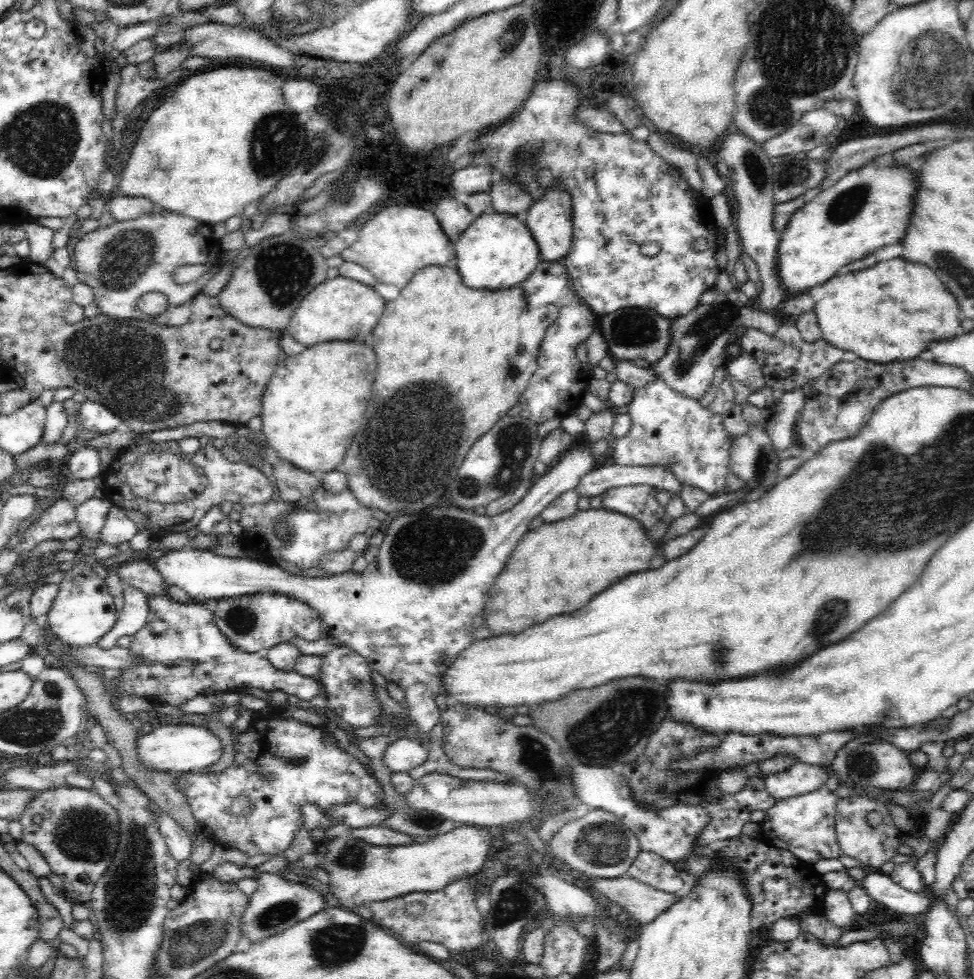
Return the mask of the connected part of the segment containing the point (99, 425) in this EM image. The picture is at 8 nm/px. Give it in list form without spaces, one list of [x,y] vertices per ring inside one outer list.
[[[86,399],[78,405],[78,422],[86,430],[101,434],[112,432],[123,420],[102,403]]]

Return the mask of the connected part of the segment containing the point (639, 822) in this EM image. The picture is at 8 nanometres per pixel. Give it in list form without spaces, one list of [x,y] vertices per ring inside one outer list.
[[[572,764],[572,783],[574,783],[578,800],[588,808],[600,809],[616,815],[616,818],[620,819],[622,824],[630,828],[638,837],[641,850],[655,852],[671,863],[686,856],[686,853],[693,847],[696,835],[700,834],[700,830],[708,822],[707,814],[694,805],[676,804],[662,812],[654,812],[638,806],[630,796],[628,783],[615,773],[614,768]]]

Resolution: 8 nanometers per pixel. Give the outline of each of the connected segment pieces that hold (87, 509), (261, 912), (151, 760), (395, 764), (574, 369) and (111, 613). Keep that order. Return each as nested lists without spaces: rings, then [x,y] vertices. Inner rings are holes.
[[[94,497],[82,504],[76,504],[76,522],[79,534],[86,540],[100,540],[100,530],[104,528],[112,502],[106,498]]]
[[[263,872],[256,879],[258,887],[248,896],[248,904],[240,913],[238,923],[239,939],[246,940],[250,946],[292,928],[296,923],[306,920],[324,907],[322,895],[315,889],[289,883],[276,873]]]
[[[191,724],[178,726],[155,725],[152,732],[135,740],[137,762],[146,770],[166,774],[198,771],[214,764],[220,758],[220,741],[209,729]]]
[[[400,738],[385,746],[381,754],[381,763],[392,774],[396,774],[420,766],[427,756],[428,749],[420,746],[416,739]]]
[[[562,262],[541,263],[539,268],[521,282],[520,287],[528,310],[542,309],[547,304],[554,304],[558,308],[557,318],[545,328],[545,336],[539,344],[537,368],[532,371],[528,386],[517,402],[520,406],[519,415],[539,425],[548,418],[563,419],[583,402],[592,378],[590,372],[582,368],[576,357],[576,350],[580,344],[586,344],[592,332],[596,332],[598,317],[576,294]]]
[[[86,561],[75,564],[72,570],[66,572],[66,578],[59,584],[59,588],[60,591],[46,615],[49,629],[71,647],[88,648],[97,645],[98,640],[112,630],[118,619],[112,596],[101,572],[94,572]]]

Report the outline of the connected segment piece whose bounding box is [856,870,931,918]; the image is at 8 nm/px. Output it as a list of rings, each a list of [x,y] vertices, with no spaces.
[[[870,870],[856,882],[870,895],[873,901],[880,902],[894,914],[897,913],[904,917],[916,915],[920,918],[931,905],[930,897],[925,896],[923,892],[908,892],[908,889],[896,884],[884,872]]]

